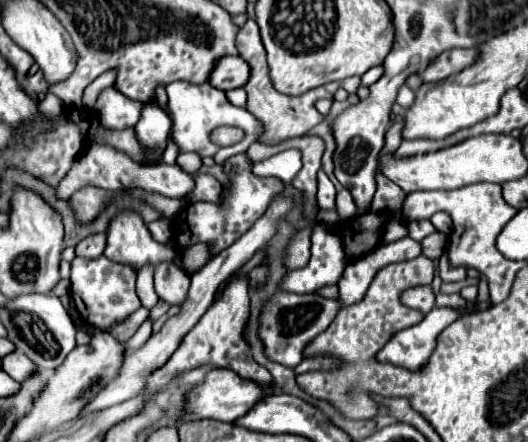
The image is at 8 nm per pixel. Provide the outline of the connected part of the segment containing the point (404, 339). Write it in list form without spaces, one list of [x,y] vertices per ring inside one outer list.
[[[434,307],[420,323],[398,331],[378,353],[376,361],[380,363],[392,363],[398,367],[404,367],[408,371],[420,371],[434,347],[438,335],[456,321],[460,311],[448,309],[448,307]]]

